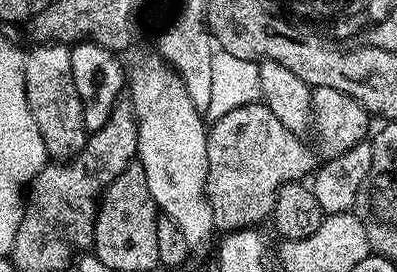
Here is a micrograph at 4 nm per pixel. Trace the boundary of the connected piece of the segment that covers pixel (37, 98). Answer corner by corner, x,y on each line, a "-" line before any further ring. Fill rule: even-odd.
57,42
35,44
31,51
26,51
23,67
29,112
33,112
33,120
37,120
37,128
41,140
45,140
48,155
55,160
73,157
81,152
89,132
83,127
81,100
77,96
77,84
73,84
71,46

